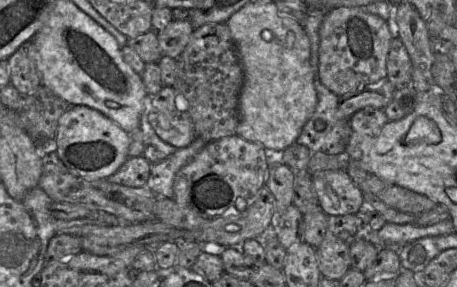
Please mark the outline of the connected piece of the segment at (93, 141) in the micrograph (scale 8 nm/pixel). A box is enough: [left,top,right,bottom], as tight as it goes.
[55,105,129,181]

